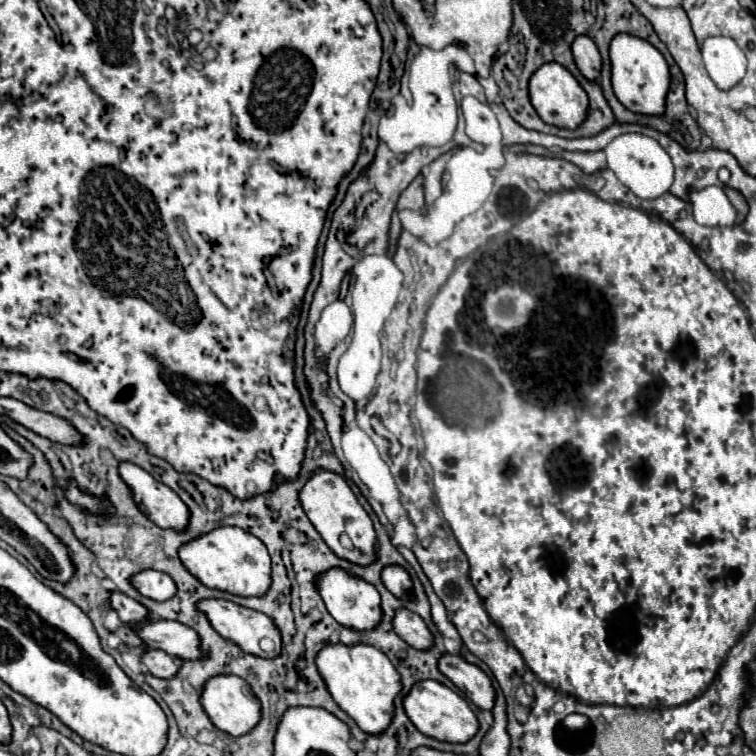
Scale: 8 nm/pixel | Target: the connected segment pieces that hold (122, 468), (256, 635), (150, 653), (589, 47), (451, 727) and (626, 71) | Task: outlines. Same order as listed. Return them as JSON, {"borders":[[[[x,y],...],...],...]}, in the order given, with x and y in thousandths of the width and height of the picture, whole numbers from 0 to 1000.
{"borders":[[[[157,611],[155,622],[163,638],[173,646],[179,667],[200,690],[213,698],[245,698],[250,675],[224,643],[208,638],[194,622],[173,611]]],[[[287,791],[263,794],[263,796],[258,799],[258,804],[274,815],[276,825],[282,828],[282,833],[287,833],[298,847],[306,847],[306,849],[316,852],[324,862],[340,865],[340,868],[353,868],[353,870],[356,870],[356,865],[348,862],[343,852],[345,852],[348,844],[358,844],[358,847],[364,849],[366,865],[369,865],[369,860],[372,860],[372,841],[369,841],[364,825],[361,825],[361,820],[353,817],[351,812],[337,810],[337,807],[329,807],[329,804],[321,804],[321,802],[308,799],[308,796],[303,796],[303,794],[287,794]]],[[[192,860],[187,865],[187,876],[194,884],[194,889],[200,889],[208,897],[226,897],[237,884],[234,876],[229,876],[229,870],[213,860]]],[[[769,45],[758,53],[755,66],[758,66],[758,77],[769,98],[776,101],[776,106],[787,106],[795,95],[795,74],[787,56],[779,48]]],[[[557,899],[554,905],[546,905],[541,918],[533,923],[533,937],[554,968],[578,979],[618,981],[634,963],[634,955],[615,923],[610,923],[604,915],[578,899]]],[[[819,45],[808,53],[806,61],[808,79],[808,111],[819,135],[845,151],[877,151],[880,127],[885,119],[885,87],[877,71],[858,58],[856,53],[845,53],[843,48]]]]}

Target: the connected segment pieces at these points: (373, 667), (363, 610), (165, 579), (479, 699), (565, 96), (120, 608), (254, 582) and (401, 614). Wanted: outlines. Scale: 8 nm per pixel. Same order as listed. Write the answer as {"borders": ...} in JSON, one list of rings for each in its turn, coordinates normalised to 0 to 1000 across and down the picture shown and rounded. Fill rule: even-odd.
{"borders":[[[[427,852],[417,868],[417,878],[422,892],[427,894],[435,918],[456,939],[480,968],[501,971],[517,958],[520,923],[530,913],[530,899],[520,878],[512,873],[507,862],[501,862],[491,852]]],[[[435,751],[433,757],[425,757],[417,765],[417,775],[435,807],[435,812],[454,828],[470,831],[470,833],[491,833],[504,820],[504,804],[501,804],[501,783],[493,772],[485,767],[467,762],[456,751]]],[[[208,754],[181,757],[179,762],[173,762],[173,772],[179,772],[184,786],[189,786],[192,791],[210,794],[210,796],[224,794],[234,783],[226,762],[221,762],[218,757],[208,757]]],[[[586,865],[578,881],[581,881],[581,889],[591,894],[634,937],[639,939],[652,937],[655,913],[649,907],[647,894],[634,881],[618,876],[612,868],[604,868],[604,865]]],[[[742,85],[713,87],[700,103],[700,127],[702,127],[702,138],[710,146],[713,156],[739,169],[758,172],[771,161],[776,151],[776,138],[779,138],[776,124],[771,122],[771,116],[766,116],[766,108],[761,106],[761,101],[755,101],[755,95],[750,95],[750,90],[745,90]]],[[[155,780],[144,783],[144,799],[165,825],[181,825],[181,823],[189,823],[194,817],[192,802],[187,802],[184,796],[179,796],[176,791],[171,791]]],[[[295,696],[266,706],[237,725],[237,738],[242,749],[271,775],[313,788],[348,788],[358,772],[358,738],[353,725],[340,709],[321,704],[321,698]]],[[[528,804],[528,810],[522,810],[520,831],[546,857],[562,860],[562,857],[567,857],[573,852],[570,836],[565,833],[562,823],[554,817],[554,812],[549,812],[549,810],[538,807],[538,804]]]]}

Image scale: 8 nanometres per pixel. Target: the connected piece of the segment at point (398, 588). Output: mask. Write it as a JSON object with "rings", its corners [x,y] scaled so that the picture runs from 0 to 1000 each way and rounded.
{"rings":[[[525,746],[509,749],[504,757],[504,767],[509,772],[509,778],[522,786],[525,791],[538,791],[541,780],[544,780],[544,765],[536,757],[536,751],[528,751]]]}

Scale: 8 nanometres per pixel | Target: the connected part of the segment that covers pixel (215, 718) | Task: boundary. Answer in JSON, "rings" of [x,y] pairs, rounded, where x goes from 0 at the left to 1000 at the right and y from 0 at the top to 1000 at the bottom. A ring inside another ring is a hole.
{"rings":[[[287,892],[279,894],[266,915],[266,934],[271,939],[271,944],[276,947],[276,952],[295,968],[306,971],[306,974],[321,974],[327,971],[345,950],[345,931],[343,926],[335,921],[329,905],[316,897],[316,894],[306,894],[306,892]]]}

